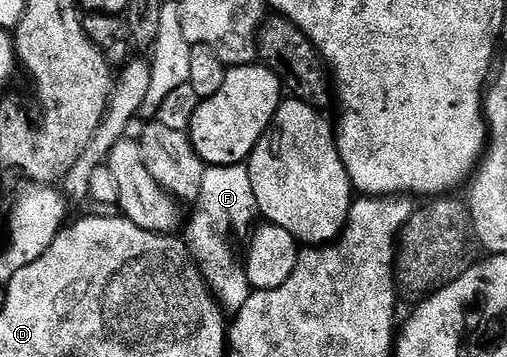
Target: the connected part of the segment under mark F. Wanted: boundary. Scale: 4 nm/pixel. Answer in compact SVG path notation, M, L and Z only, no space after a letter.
M210 165L205 168L200 200L195 202L196 215L188 227L186 244L192 262L200 268L221 309L235 315L246 307L246 299L254 292L244 262L232 250L232 232L244 229L257 220L254 187L250 187L250 171L243 165Z

